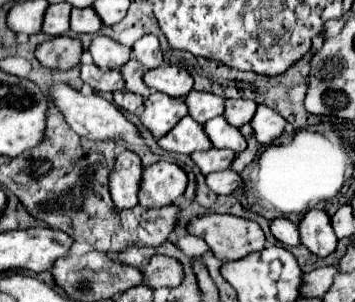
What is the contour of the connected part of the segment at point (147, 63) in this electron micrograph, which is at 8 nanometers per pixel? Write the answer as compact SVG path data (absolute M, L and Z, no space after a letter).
M145 35L141 37L135 45L133 45L133 57L137 57L145 71L149 69L155 69L163 63L163 53L161 53L161 47L159 47L159 41L155 35Z

